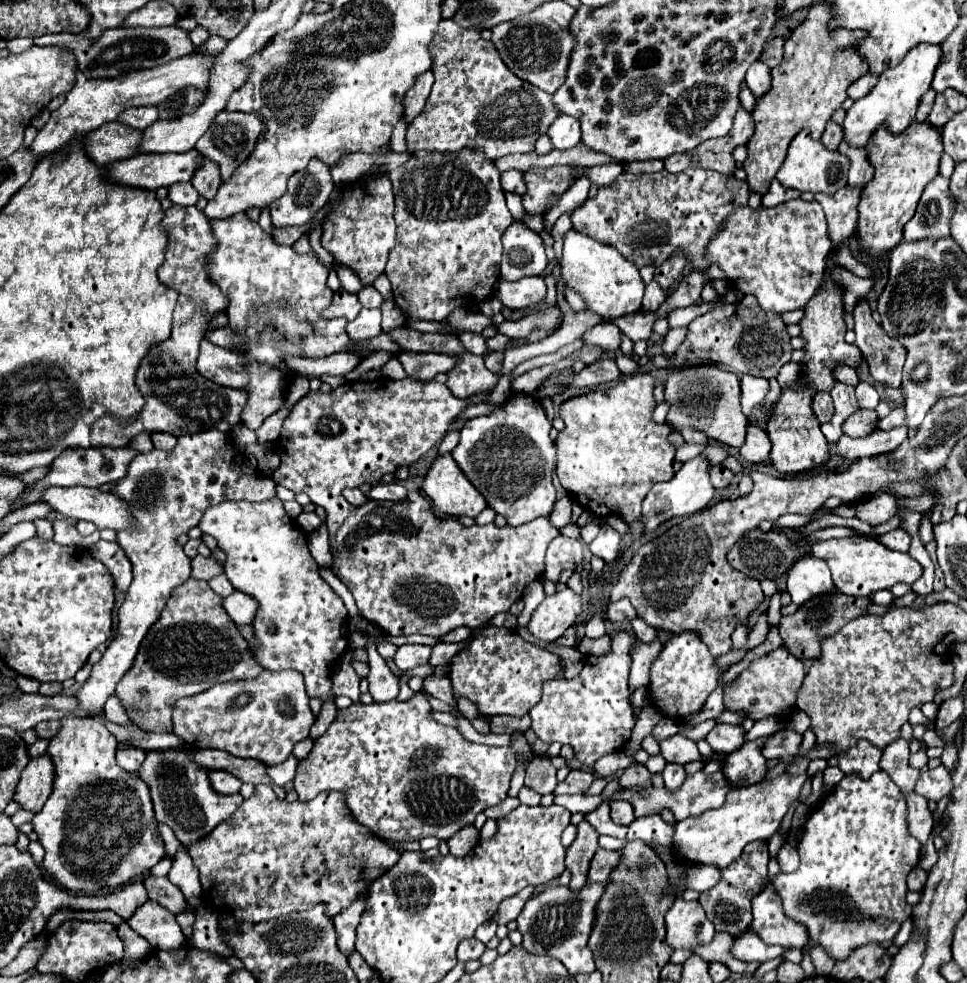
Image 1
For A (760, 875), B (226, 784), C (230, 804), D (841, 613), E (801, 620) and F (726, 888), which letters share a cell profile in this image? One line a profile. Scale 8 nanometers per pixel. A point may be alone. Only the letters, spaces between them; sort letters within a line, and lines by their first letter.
A F
B
C
D E

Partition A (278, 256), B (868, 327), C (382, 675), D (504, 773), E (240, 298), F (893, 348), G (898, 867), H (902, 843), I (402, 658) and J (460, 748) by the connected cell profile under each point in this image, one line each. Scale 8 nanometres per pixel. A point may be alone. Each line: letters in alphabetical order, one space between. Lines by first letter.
A E
B F
C
D J
G H
I

